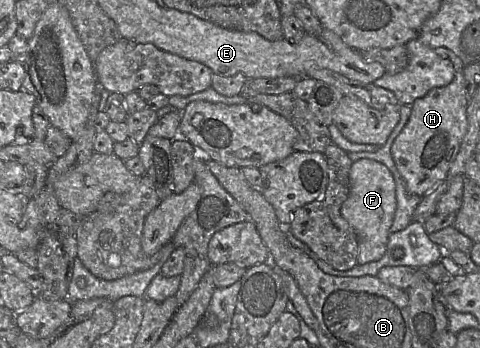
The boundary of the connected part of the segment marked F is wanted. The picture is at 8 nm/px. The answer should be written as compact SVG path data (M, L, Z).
M370 159L352 163L349 172L349 194L341 206L341 215L358 239L357 264L378 261L386 253L390 227L396 212L396 185L389 169Z

